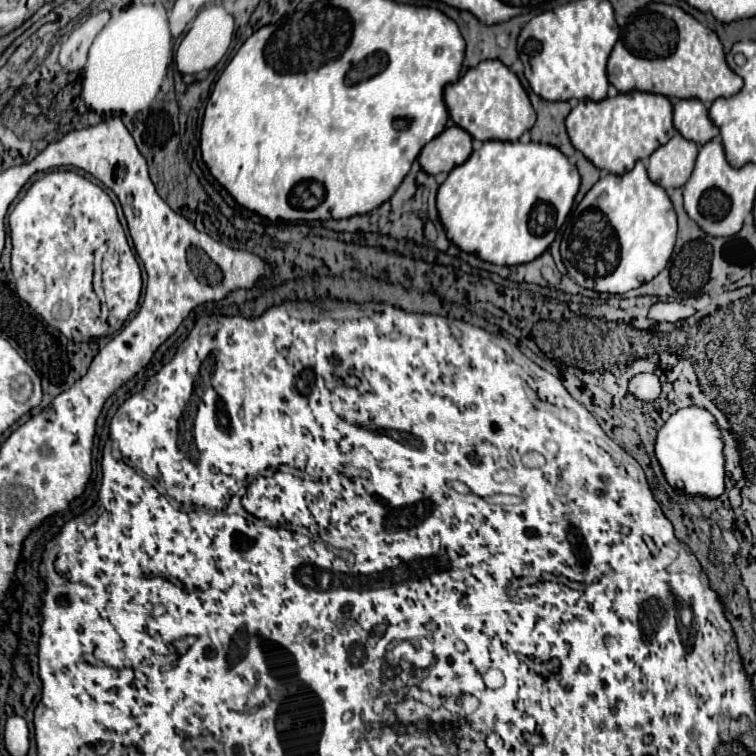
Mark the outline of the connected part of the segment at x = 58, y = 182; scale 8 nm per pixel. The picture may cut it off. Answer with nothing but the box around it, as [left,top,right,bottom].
[8,171,142,341]

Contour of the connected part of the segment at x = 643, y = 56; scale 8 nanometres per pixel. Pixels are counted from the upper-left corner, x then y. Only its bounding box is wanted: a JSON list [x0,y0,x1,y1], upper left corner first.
[608,3,742,105]

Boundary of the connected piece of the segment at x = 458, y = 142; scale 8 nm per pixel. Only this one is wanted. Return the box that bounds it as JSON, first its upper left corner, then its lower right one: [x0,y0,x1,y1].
[420,127,472,175]

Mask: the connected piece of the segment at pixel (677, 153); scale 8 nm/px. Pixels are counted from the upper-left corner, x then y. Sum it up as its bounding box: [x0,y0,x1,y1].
[648,133,698,189]

